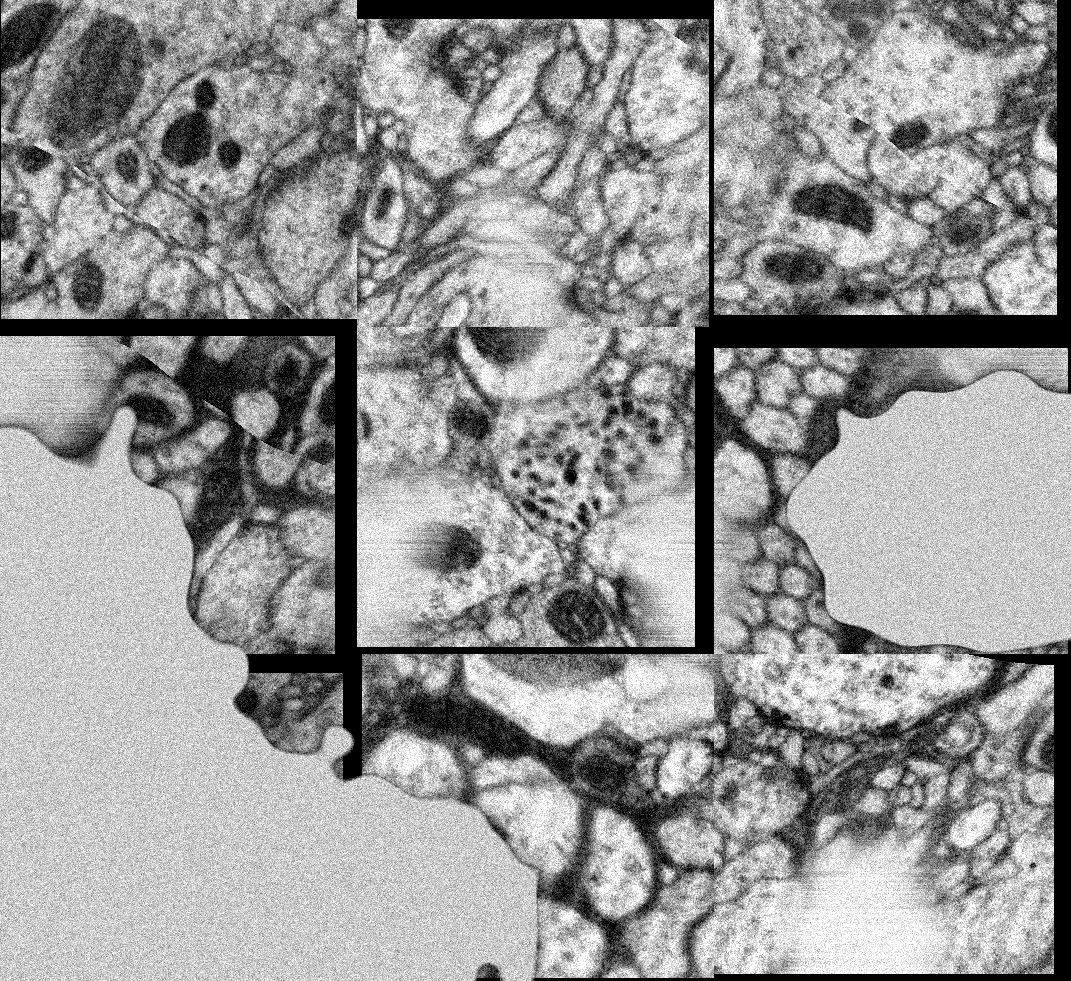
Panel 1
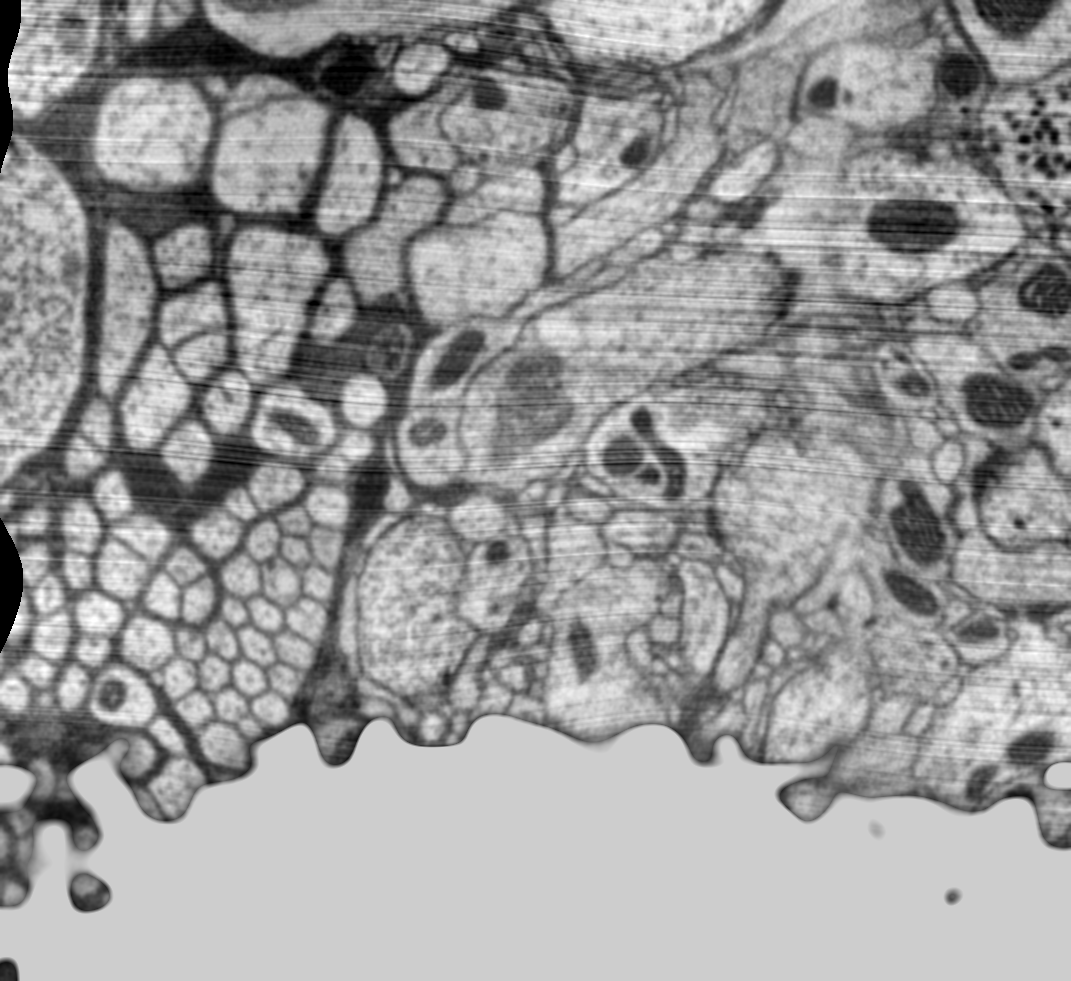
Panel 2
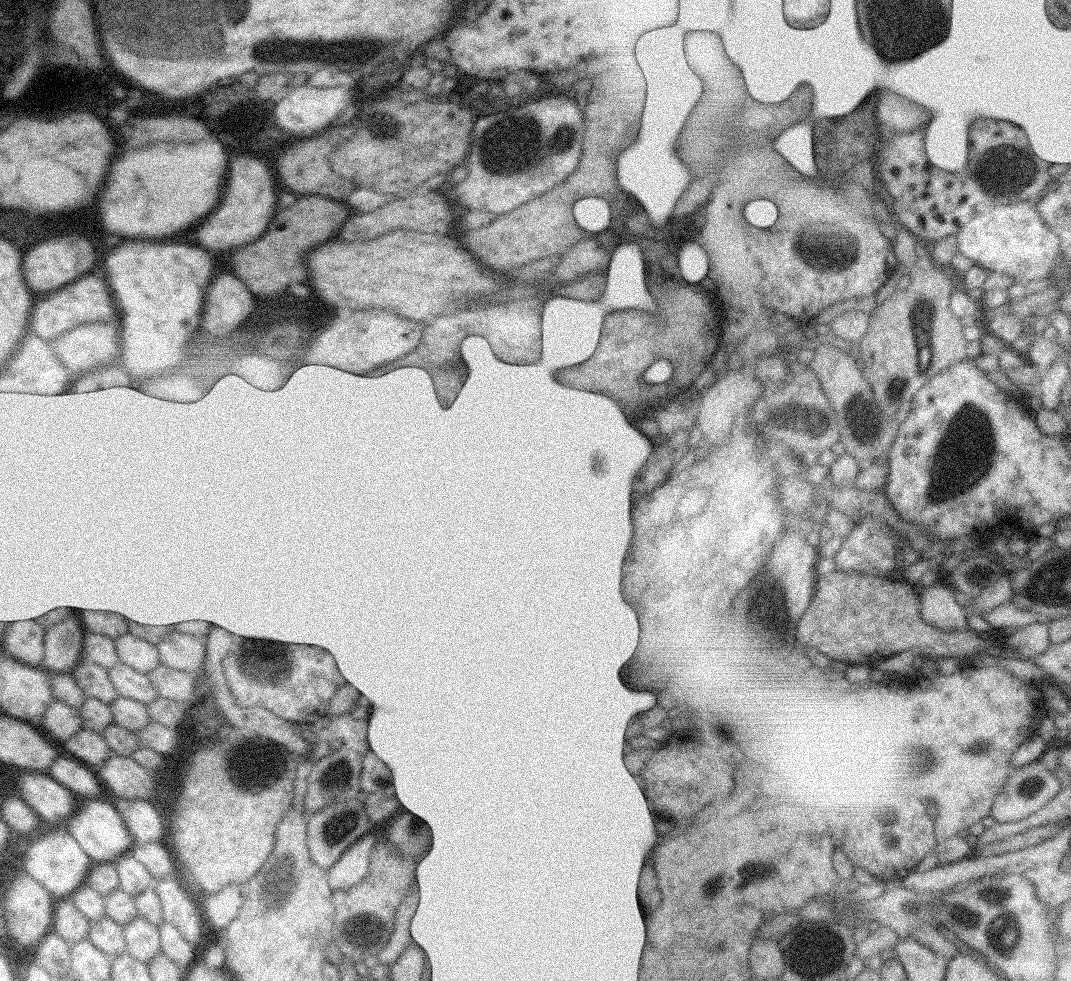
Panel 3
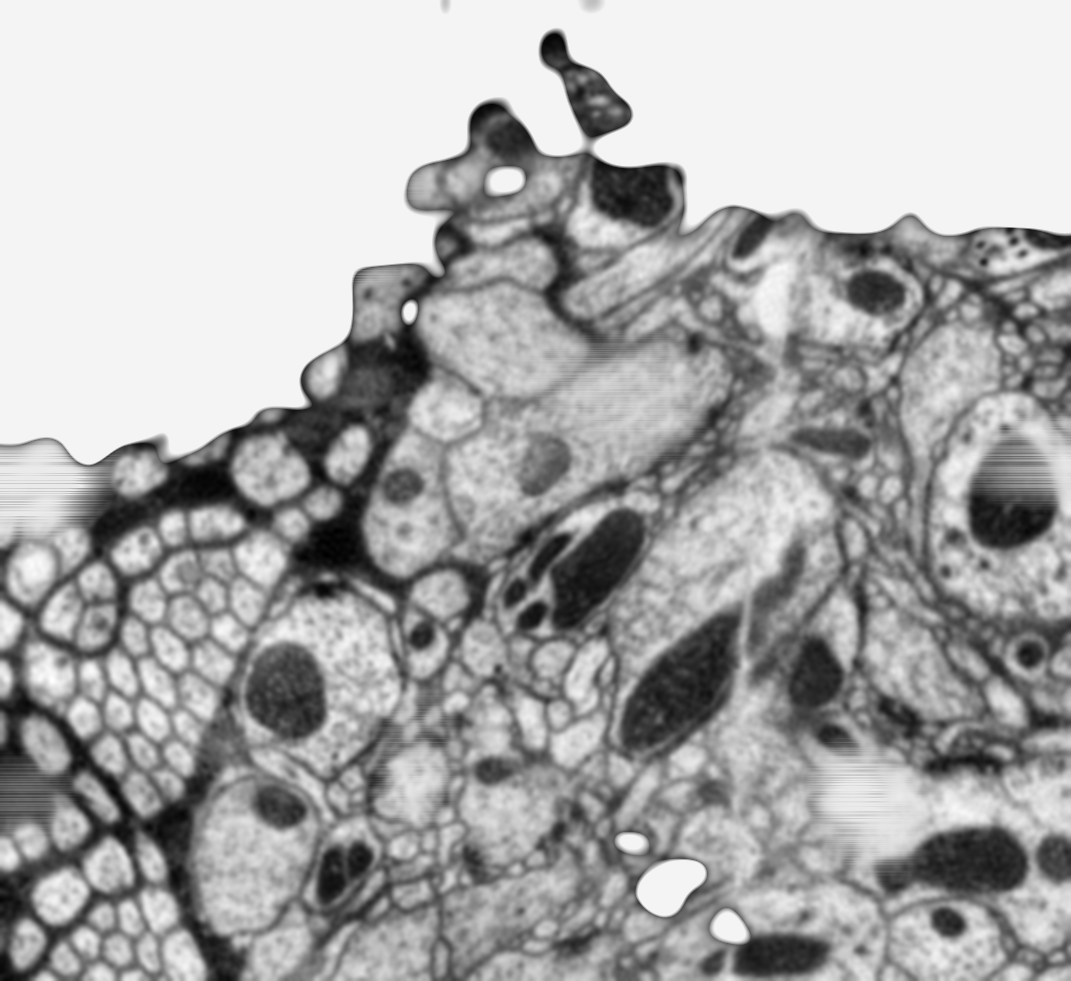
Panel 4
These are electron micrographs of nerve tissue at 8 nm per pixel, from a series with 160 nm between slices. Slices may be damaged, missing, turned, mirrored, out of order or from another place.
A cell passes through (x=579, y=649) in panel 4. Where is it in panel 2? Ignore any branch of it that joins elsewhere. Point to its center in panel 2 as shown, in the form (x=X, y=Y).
(x=704, y=621)

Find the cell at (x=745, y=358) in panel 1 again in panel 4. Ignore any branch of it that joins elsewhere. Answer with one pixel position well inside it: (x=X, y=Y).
(x=116, y=713)

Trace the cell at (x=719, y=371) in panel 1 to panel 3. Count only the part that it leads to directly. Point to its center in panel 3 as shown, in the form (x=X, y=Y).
(x=60, y=722)

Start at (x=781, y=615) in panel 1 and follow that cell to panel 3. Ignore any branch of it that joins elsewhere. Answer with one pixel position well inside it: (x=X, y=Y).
(x=140, y=940)

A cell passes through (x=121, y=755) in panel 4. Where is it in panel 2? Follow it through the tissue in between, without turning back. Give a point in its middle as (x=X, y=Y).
(x=194, y=711)

